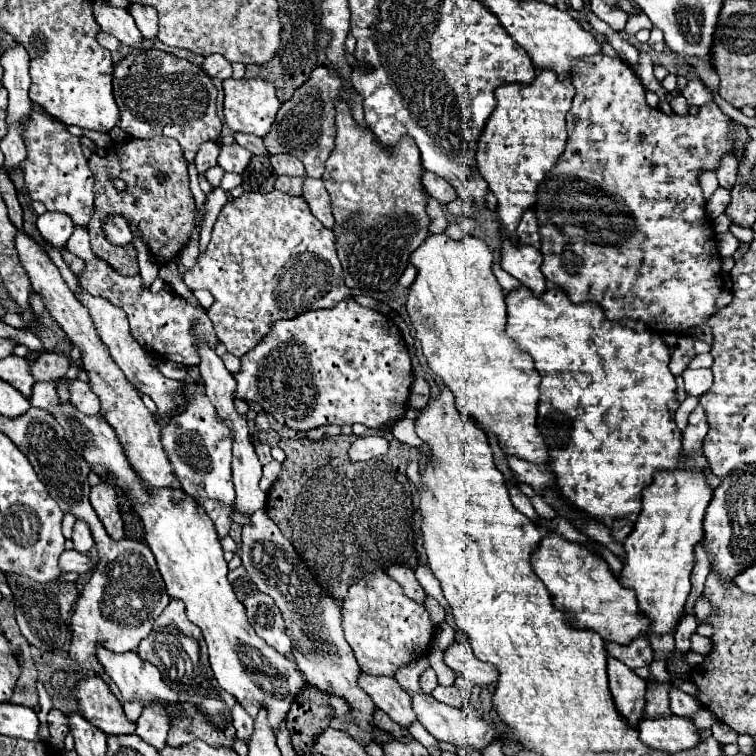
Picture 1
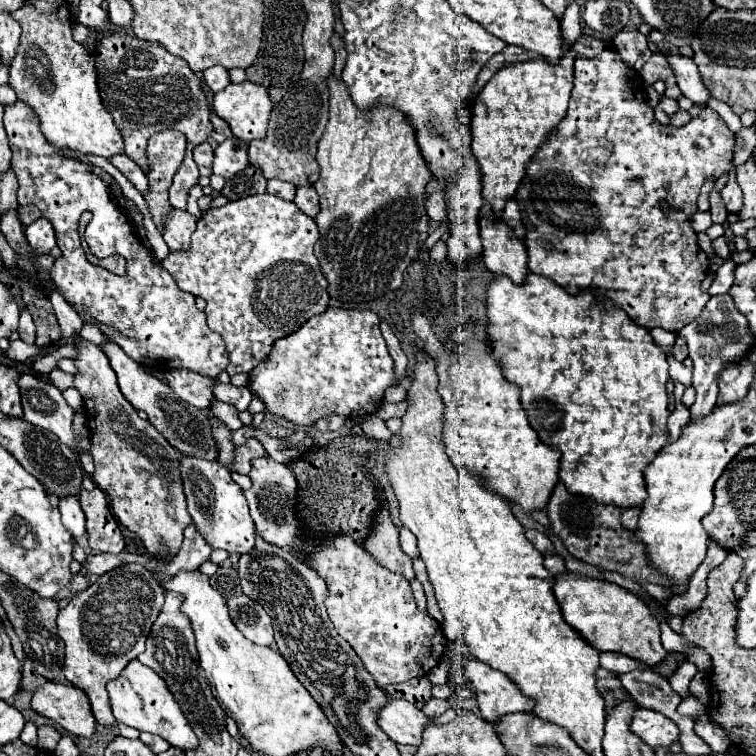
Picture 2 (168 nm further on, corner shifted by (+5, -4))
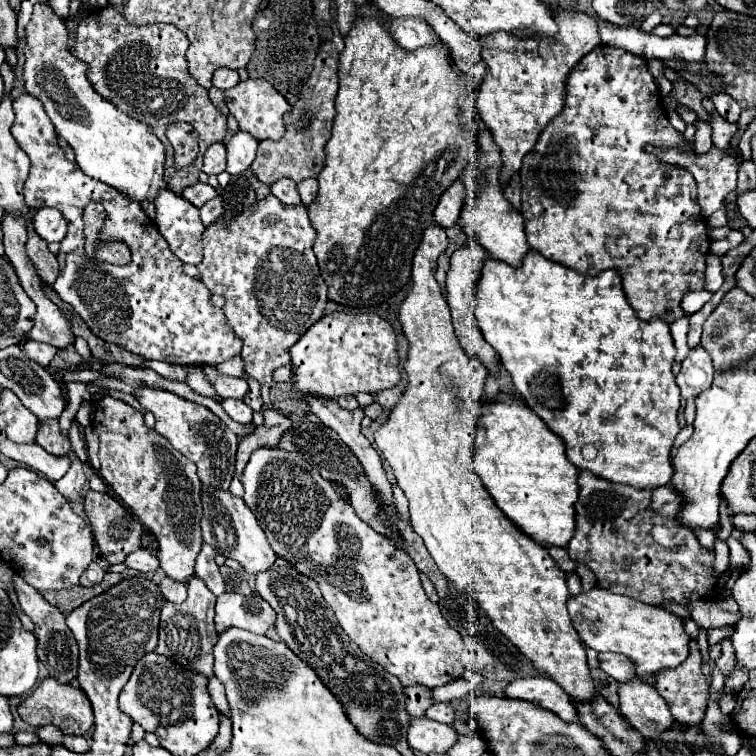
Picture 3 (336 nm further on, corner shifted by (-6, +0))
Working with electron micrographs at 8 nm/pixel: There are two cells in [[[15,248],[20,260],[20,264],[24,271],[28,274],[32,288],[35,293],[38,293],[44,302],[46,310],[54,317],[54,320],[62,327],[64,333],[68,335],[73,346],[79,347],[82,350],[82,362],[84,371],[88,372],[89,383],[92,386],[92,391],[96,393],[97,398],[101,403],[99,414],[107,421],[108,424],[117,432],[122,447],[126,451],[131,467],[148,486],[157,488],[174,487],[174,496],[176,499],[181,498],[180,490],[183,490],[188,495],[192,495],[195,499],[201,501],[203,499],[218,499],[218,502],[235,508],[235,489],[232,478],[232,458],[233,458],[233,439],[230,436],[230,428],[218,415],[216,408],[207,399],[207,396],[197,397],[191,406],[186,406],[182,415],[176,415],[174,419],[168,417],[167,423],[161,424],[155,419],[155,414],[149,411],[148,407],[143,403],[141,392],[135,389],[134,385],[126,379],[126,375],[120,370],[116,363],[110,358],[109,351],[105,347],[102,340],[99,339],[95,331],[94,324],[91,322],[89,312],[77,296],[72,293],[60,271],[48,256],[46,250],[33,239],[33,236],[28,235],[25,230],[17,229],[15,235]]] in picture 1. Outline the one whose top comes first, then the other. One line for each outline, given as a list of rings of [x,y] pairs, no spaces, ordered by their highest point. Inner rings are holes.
[[[17,229],[15,235],[15,248],[24,271],[28,274],[32,288],[38,293],[44,302],[46,310],[54,317],[54,320],[62,327],[68,335],[73,346],[82,350],[82,362],[84,371],[88,372],[89,383],[92,391],[96,393],[101,403],[99,414],[117,432],[122,447],[126,451],[131,467],[148,486],[157,488],[174,487],[174,496],[181,498],[181,484],[178,476],[168,461],[167,455],[161,445],[162,424],[155,419],[155,414],[149,411],[143,403],[141,392],[135,389],[134,385],[126,379],[126,375],[120,370],[116,363],[110,358],[109,351],[102,340],[99,339],[91,322],[89,312],[77,296],[72,293],[60,271],[48,256],[46,250],[28,235],[25,230]]]
[[[207,396],[197,397],[191,406],[184,407],[186,411],[182,415],[176,415],[174,419],[168,417],[167,423],[161,430],[161,445],[167,455],[174,474],[178,476],[181,490],[192,495],[195,499],[218,499],[218,502],[235,508],[235,489],[232,478],[233,439],[230,436],[230,428],[218,415],[216,408],[207,399]]]

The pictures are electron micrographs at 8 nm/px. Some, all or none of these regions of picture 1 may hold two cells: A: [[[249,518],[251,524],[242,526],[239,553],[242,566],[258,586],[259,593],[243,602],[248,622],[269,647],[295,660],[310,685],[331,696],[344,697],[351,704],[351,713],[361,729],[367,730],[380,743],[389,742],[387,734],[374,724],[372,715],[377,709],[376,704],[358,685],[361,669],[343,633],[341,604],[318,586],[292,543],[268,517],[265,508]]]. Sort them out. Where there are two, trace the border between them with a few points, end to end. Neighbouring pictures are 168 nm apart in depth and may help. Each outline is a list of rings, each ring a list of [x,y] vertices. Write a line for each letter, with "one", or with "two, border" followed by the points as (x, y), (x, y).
A: two, border (259, 592), (268, 594), (281, 612), (285, 632), (292, 644), (292, 657)

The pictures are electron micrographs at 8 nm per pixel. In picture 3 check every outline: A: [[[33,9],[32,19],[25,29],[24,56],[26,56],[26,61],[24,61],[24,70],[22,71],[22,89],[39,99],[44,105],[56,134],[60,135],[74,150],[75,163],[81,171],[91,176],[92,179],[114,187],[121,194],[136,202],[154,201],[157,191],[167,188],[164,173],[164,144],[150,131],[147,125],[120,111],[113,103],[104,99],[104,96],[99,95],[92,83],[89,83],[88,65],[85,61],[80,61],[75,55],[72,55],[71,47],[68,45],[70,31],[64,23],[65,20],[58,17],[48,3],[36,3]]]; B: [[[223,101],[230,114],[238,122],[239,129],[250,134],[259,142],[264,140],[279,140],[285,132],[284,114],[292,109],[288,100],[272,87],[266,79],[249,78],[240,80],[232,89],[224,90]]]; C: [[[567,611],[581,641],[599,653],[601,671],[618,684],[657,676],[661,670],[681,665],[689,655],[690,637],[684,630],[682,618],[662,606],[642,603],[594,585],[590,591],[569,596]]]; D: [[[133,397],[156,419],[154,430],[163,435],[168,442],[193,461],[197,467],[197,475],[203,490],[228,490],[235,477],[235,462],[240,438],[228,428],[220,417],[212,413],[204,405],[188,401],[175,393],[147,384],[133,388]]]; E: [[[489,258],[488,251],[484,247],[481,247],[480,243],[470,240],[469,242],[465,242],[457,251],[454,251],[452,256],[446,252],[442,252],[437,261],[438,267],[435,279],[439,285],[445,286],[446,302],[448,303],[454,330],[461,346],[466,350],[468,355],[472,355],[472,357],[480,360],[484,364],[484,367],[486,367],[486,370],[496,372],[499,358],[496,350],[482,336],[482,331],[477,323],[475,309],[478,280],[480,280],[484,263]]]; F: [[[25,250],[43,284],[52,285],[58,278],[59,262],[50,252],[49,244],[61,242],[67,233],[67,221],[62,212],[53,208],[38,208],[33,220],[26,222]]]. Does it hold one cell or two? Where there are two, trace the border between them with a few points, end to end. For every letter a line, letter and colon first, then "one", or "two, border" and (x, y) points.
A: one
B: one
C: two, border (599, 653), (612, 651), (628, 657), (632, 661), (637, 677)
D: one
E: two, border (451, 256), (448, 259), (449, 268), (444, 280), (445, 285)
F: two, border (30, 221), (33, 229), (49, 243)

